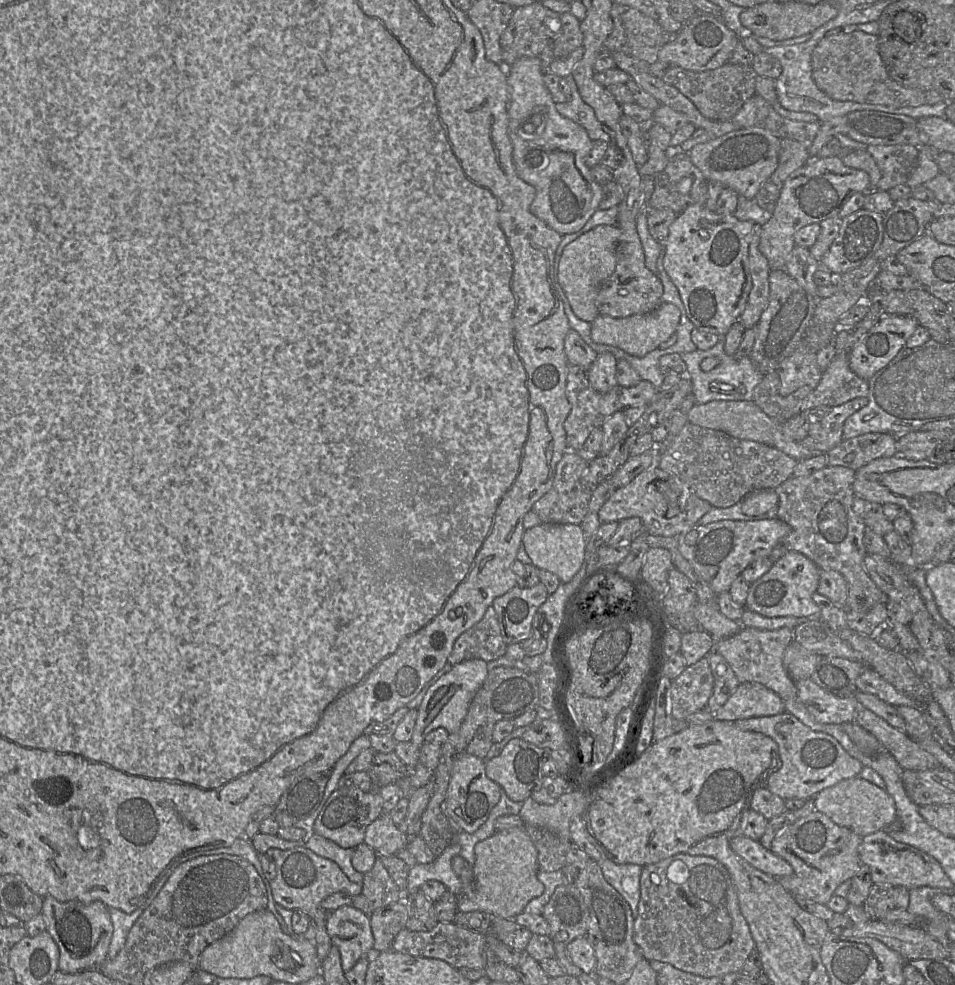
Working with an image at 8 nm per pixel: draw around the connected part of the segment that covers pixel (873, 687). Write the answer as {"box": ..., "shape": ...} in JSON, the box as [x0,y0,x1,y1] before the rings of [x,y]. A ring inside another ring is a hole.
{"box":[856,668,918,707],"shape":[[[866,668],[857,678],[856,687],[858,691],[872,694],[894,707],[918,707],[910,697],[899,692],[893,685],[870,668]]]}

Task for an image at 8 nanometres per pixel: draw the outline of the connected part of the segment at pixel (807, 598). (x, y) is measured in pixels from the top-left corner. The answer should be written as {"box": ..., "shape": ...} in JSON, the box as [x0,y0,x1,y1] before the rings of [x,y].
{"box":[717,551,820,621],"shape":[[[786,551],[782,557],[773,563],[768,572],[749,585],[744,606],[735,604],[728,592],[722,592],[717,595],[717,604],[720,612],[734,621],[741,620],[745,609],[765,617],[820,618],[820,608],[812,599],[813,594],[817,592],[818,584],[818,566],[800,552]]]}

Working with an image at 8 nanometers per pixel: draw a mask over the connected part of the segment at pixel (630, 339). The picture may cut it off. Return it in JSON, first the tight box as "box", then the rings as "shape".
{"box":[591,302,680,357],"shape":[[[662,302],[654,311],[647,314],[623,318],[599,314],[591,323],[591,336],[596,343],[615,346],[630,355],[643,357],[667,341],[676,332],[679,321],[680,310],[674,304]]]}

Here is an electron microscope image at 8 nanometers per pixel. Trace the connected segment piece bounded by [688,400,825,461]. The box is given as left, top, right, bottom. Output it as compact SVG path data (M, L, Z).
M713 400L705 404L695 404L688 413L688 422L703 428L725 432L728 435L738 439L750 440L750 441L754 441L754 442L758 442L774 447L782 451L783 453L787 454L788 456L794 458L797 461L811 458L816 454L825 454L825 453L813 452L798 442L786 439L782 433L783 423L779 423L771 419L753 401Z

